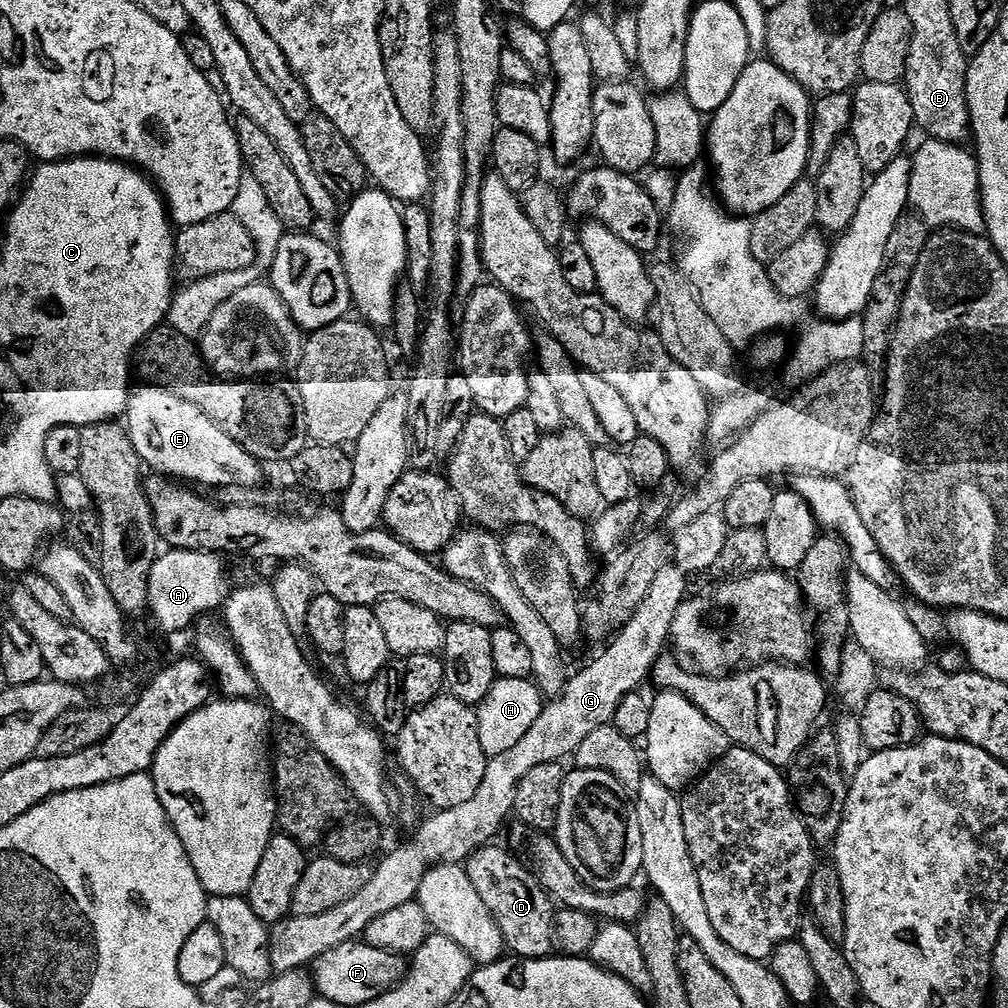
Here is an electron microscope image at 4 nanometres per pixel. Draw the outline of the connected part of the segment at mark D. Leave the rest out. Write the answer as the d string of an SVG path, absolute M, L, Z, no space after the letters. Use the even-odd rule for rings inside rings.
M485 846L466 861L468 877L486 902L486 910L498 922L505 949L521 960L547 960L557 947L555 942L554 904L536 879L535 871L504 848ZM528 867L528 868L527 868Z

